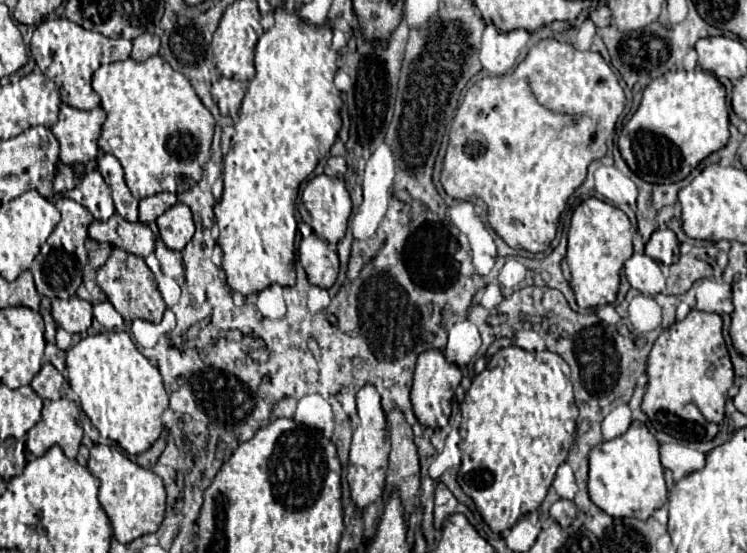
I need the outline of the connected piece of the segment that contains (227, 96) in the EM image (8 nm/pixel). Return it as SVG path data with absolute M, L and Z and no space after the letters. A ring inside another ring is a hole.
M221 76L213 84L213 88L211 88L211 96L213 96L213 100L219 106L219 110L221 110L223 116L233 116L241 108L241 100L245 96L245 90L247 90L245 82Z

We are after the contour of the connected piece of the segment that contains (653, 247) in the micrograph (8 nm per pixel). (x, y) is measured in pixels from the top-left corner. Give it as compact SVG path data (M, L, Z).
M659 228L651 234L649 242L645 244L645 254L653 260L669 266L679 258L679 242L673 230Z

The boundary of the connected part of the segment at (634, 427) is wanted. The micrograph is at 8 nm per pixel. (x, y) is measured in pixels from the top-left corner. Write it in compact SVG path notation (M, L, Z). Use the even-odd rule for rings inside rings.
M633 422L623 436L591 448L587 488L591 502L613 518L647 520L667 502L663 466L659 462L659 444L645 424Z

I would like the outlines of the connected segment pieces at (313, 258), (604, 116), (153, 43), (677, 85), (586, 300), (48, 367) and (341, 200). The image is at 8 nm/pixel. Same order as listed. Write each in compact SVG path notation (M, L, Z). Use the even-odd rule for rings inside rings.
M305 232L299 244L299 262L307 272L311 284L319 288L331 288L337 278L339 258L327 244L313 232Z
M541 28L531 34L532 48L513 70L501 76L489 76L482 67L469 81L465 98L451 124L441 184L445 192L457 200L481 198L489 206L491 228L511 248L523 248L537 254L545 252L555 238L559 216L565 210L569 196L586 179L587 166L605 156L607 140L615 132L626 96L615 72L599 52L581 52L555 38L541 39ZM537 100L541 100L545 108ZM555 112L585 112L585 116Z
M141 34L139 38L133 40L133 52L131 52L131 58L135 62L145 62L147 58L155 56L159 50L159 36L155 34Z
M701 68L691 72L677 70L667 72L653 80L645 90L637 112L623 126L619 136L619 150L629 168L647 182L653 184L671 184L687 178L691 170L711 152L721 150L729 140L729 110L725 98L725 86L711 74Z
M587 198L575 208L571 216L565 260L571 268L571 288L579 308L597 308L615 302L619 290L619 272L623 262L633 254L633 234L635 228L631 226L625 212L613 208L609 202Z
M45 362L41 366L41 370L37 372L37 376L33 378L31 388L43 400L59 400L61 398L61 390L63 390L63 382L65 382L65 378L61 376L61 372L57 372L57 368L53 368L53 364Z
M315 176L307 182L301 196L307 212L313 220L321 222L321 236L333 246L347 230L347 220L351 216L351 198L341 178Z

